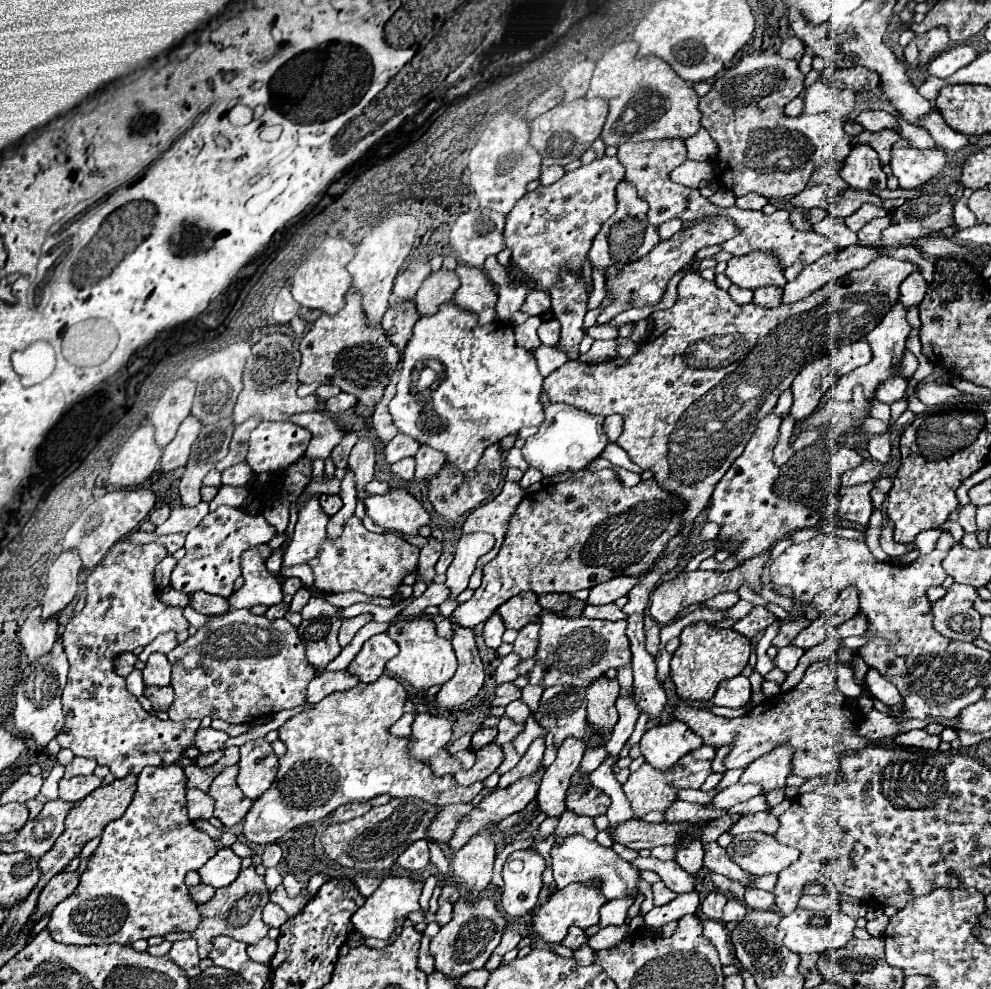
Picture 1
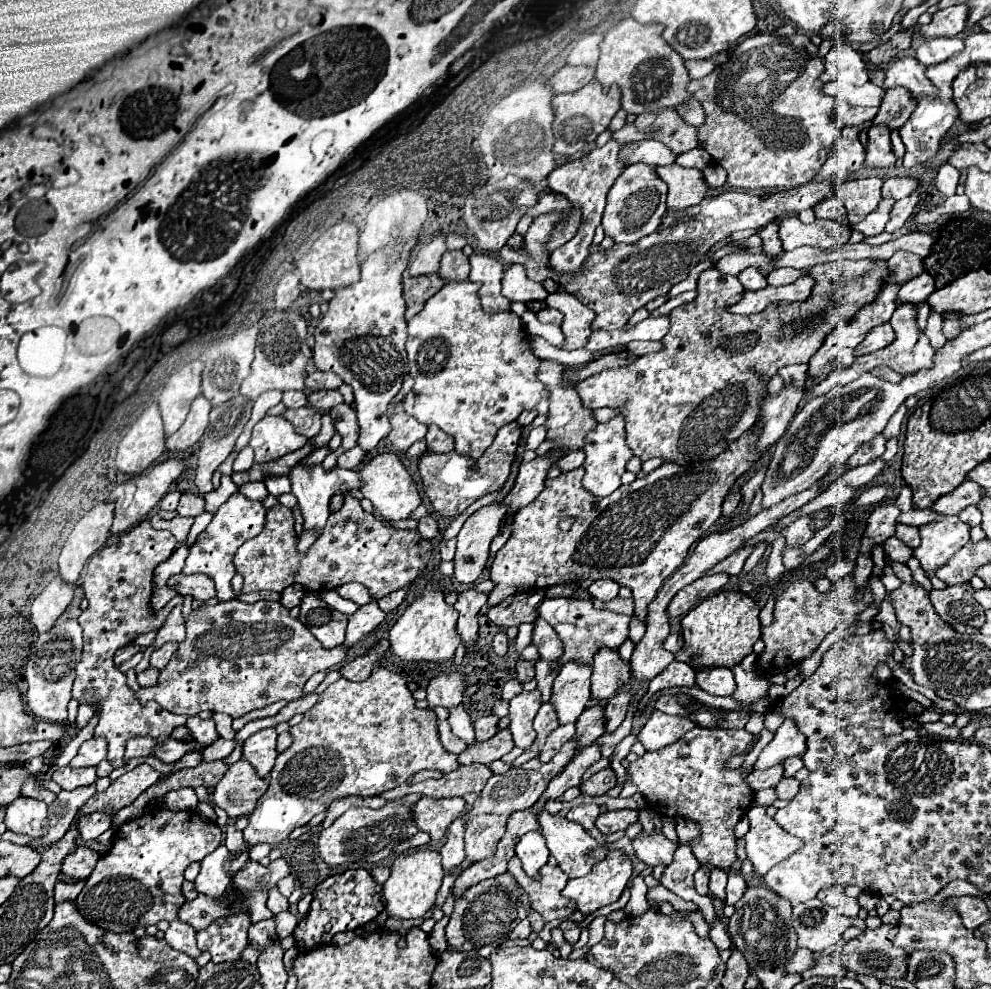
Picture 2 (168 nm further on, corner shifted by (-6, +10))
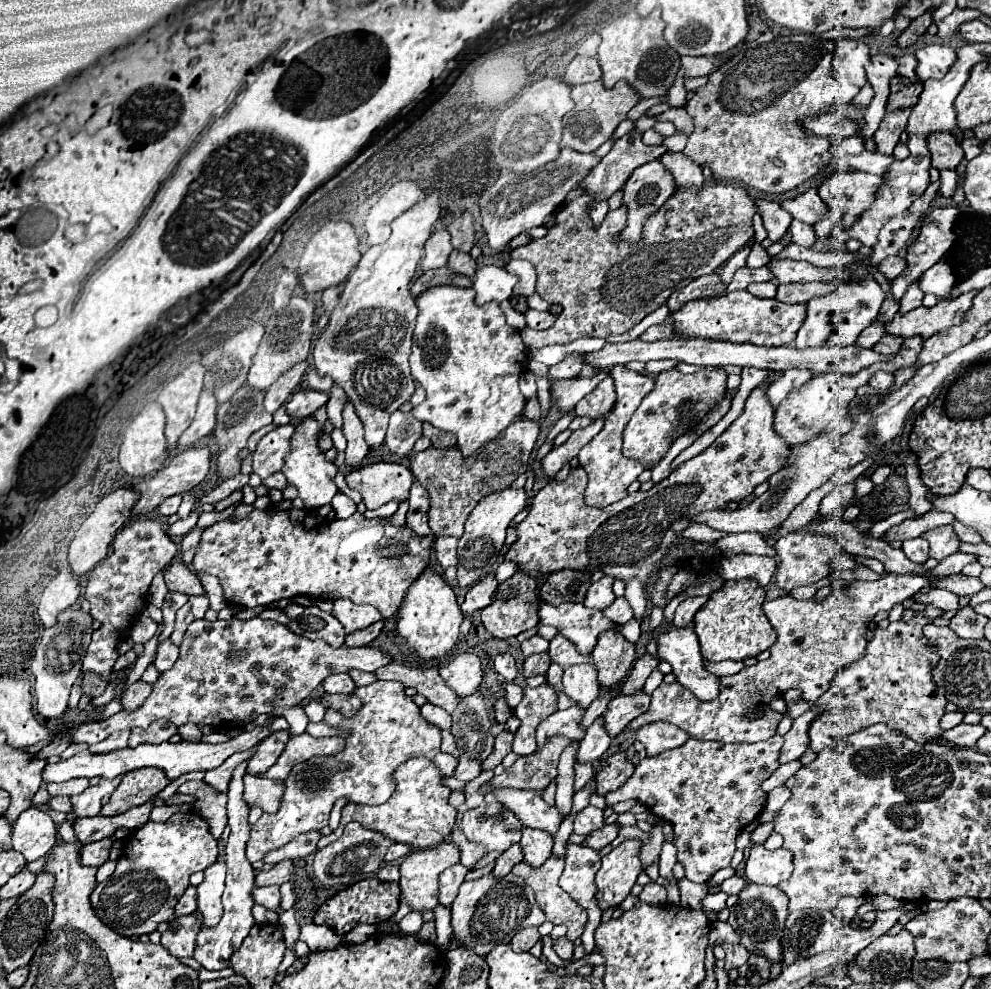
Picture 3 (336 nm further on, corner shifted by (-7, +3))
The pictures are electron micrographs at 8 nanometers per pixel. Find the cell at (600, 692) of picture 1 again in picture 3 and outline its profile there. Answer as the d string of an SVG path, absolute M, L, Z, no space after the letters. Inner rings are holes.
M610 629L610 631L602 633L602 635L598 637L598 645L596 645L594 651L592 651L592 663L594 663L596 669L598 669L598 681L600 681L600 685L602 685L604 689L610 689L610 687L614 687L616 683L620 683L620 681L626 677L626 673L630 671L634 659L636 659L636 655L634 655L634 645L628 643L618 629Z

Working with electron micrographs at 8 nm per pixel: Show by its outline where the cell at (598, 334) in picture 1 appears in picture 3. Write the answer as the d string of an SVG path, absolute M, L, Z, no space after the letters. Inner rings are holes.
M712 273L712 275L704 275L704 277L698 277L694 279L690 285L686 285L684 289L678 289L670 301L668 301L668 307L670 311L676 311L682 307L682 303L686 301L692 301L692 299L702 299L702 297L712 297L716 293L722 293L726 289L726 283L720 281L718 273Z

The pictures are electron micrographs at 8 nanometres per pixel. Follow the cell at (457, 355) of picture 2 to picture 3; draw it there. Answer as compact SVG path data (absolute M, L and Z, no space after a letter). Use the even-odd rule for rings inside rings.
M454 285L430 287L416 297L416 305L420 315L414 329L410 373L414 381L426 389L426 399L414 407L412 413L418 417L418 421L428 421L442 431L454 433L462 455L468 457L484 443L498 437L498 433L522 413L526 397L518 389L518 379L528 365L528 349L522 343L520 333L506 323L498 303L492 301L482 307L474 303L474 289L462 289Z

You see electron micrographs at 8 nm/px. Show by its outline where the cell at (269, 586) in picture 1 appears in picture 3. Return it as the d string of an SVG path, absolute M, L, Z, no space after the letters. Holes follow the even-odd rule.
M254 509L246 519L236 523L218 521L202 533L200 549L194 557L196 571L210 571L220 579L224 599L236 607L270 605L280 599L292 599L296 595L310 595L314 599L350 599L356 605L374 605L382 617L392 617L406 589L418 579L430 561L434 535L418 537L408 525L390 525L382 517L366 519L362 513L354 513L348 519L332 519L318 525L316 529L304 529L302 523L292 523L286 511L258 511Z

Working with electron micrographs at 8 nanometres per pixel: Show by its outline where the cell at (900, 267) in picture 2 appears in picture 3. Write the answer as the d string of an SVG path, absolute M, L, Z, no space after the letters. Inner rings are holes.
M886 257L878 263L878 271L884 273L886 277L890 277L890 279L898 277L904 267L906 267L906 261L902 257Z

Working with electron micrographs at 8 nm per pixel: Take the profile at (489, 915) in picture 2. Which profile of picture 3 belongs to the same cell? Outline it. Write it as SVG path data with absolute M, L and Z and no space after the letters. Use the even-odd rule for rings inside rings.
M490 873L474 881L464 881L450 911L452 911L452 929L460 945L470 947L476 955L482 957L490 949L494 949L494 945L510 943L510 939L520 929L528 925L538 927L546 921L542 909L534 899L534 891L522 881L522 877L516 877L512 873L508 873L502 879Z

